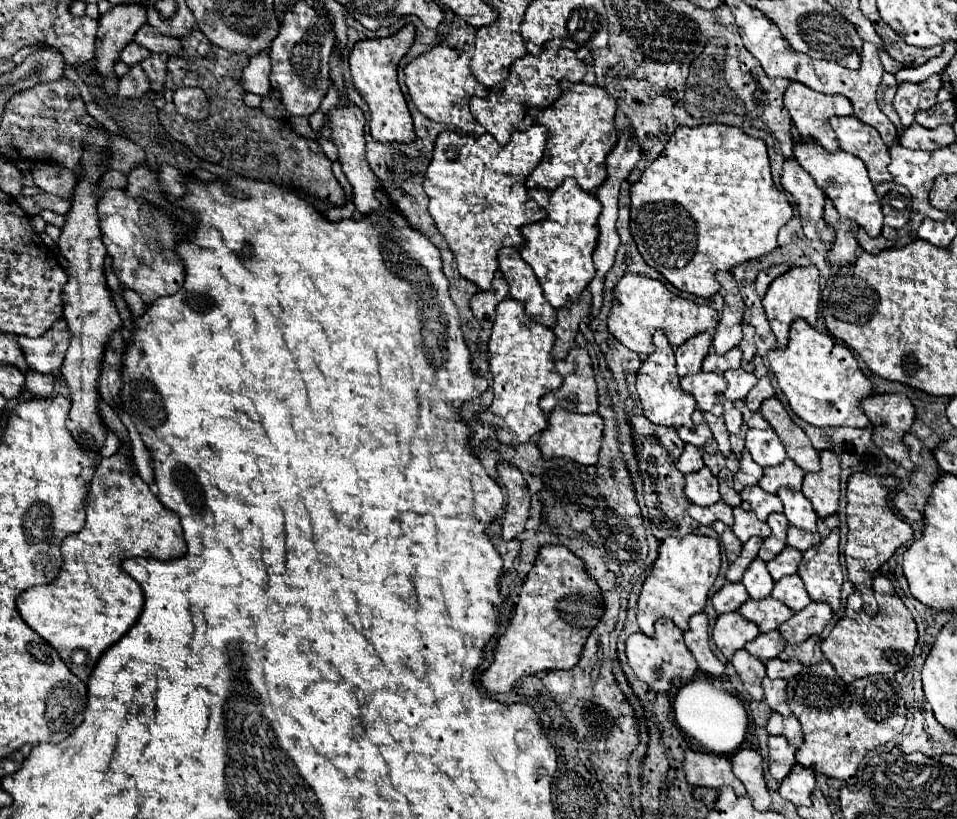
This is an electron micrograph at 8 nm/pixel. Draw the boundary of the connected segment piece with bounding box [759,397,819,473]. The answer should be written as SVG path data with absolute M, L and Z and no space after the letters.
M777 397L765 399L759 413L771 423L771 427L779 435L789 459L793 459L805 473L819 471L819 453L813 449L805 431L789 417Z

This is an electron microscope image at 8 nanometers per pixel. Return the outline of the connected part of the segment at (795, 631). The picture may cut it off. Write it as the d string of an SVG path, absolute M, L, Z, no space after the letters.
M813 601L805 609L797 611L791 619L787 619L779 627L779 633L791 645L803 643L811 635L819 635L823 631L823 627L831 621L831 617L833 617L833 611L827 603L815 603Z

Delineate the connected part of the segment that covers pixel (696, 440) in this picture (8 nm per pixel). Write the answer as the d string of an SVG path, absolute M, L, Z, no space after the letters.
M695 411L693 413L693 423L695 423L695 429L693 431L687 429L687 427L679 427L677 433L683 439L683 443L691 443L695 447L703 447L703 443L711 437L711 429L707 427L701 411Z

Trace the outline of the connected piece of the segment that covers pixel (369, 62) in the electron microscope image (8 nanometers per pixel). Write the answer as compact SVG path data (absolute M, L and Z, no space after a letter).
M409 23L399 33L383 39L365 39L355 43L349 53L349 67L353 75L353 85L357 87L363 101L369 105L371 113L371 137L375 141L397 141L409 143L415 139L413 119L409 115L405 97L397 83L397 67L403 55L415 41L415 27Z

